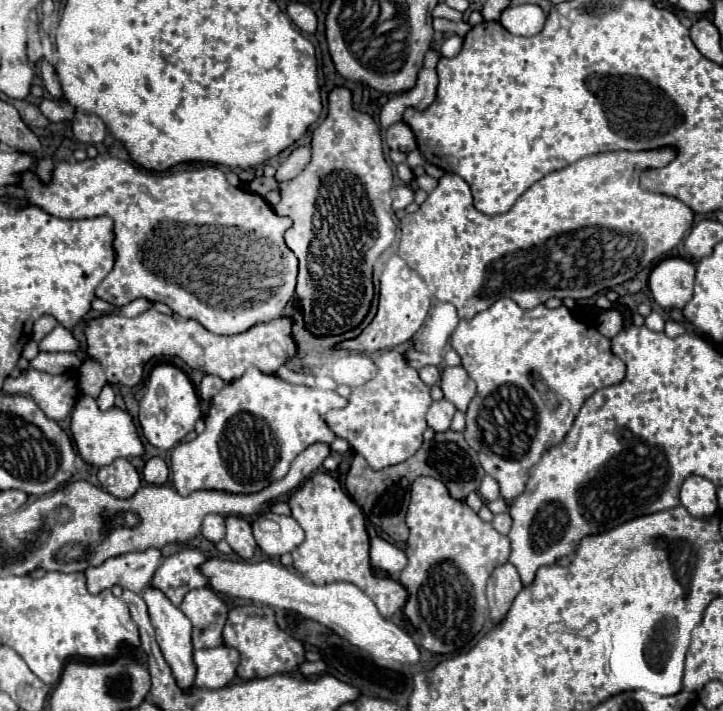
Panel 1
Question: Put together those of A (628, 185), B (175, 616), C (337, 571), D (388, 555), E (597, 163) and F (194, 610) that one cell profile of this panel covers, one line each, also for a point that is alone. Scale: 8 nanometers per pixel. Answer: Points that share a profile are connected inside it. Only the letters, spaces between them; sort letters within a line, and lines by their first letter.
A E
B
C
D
F

